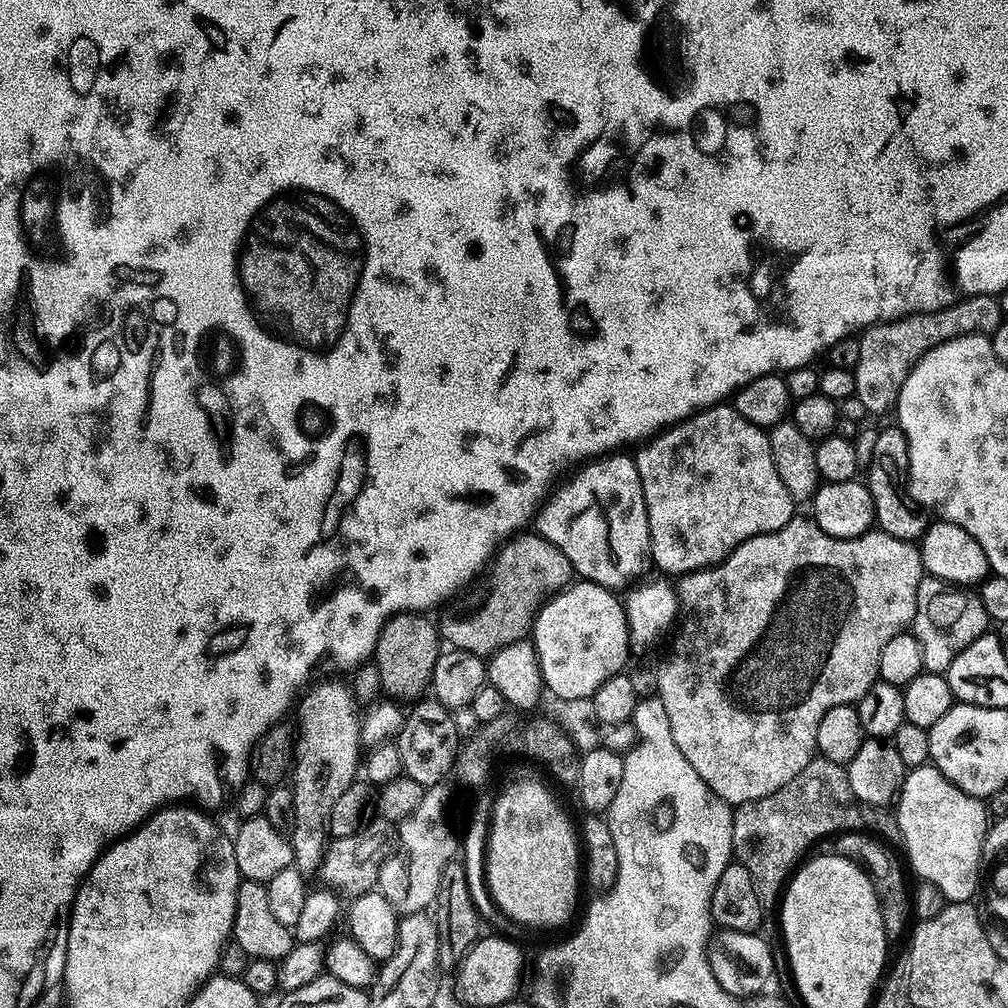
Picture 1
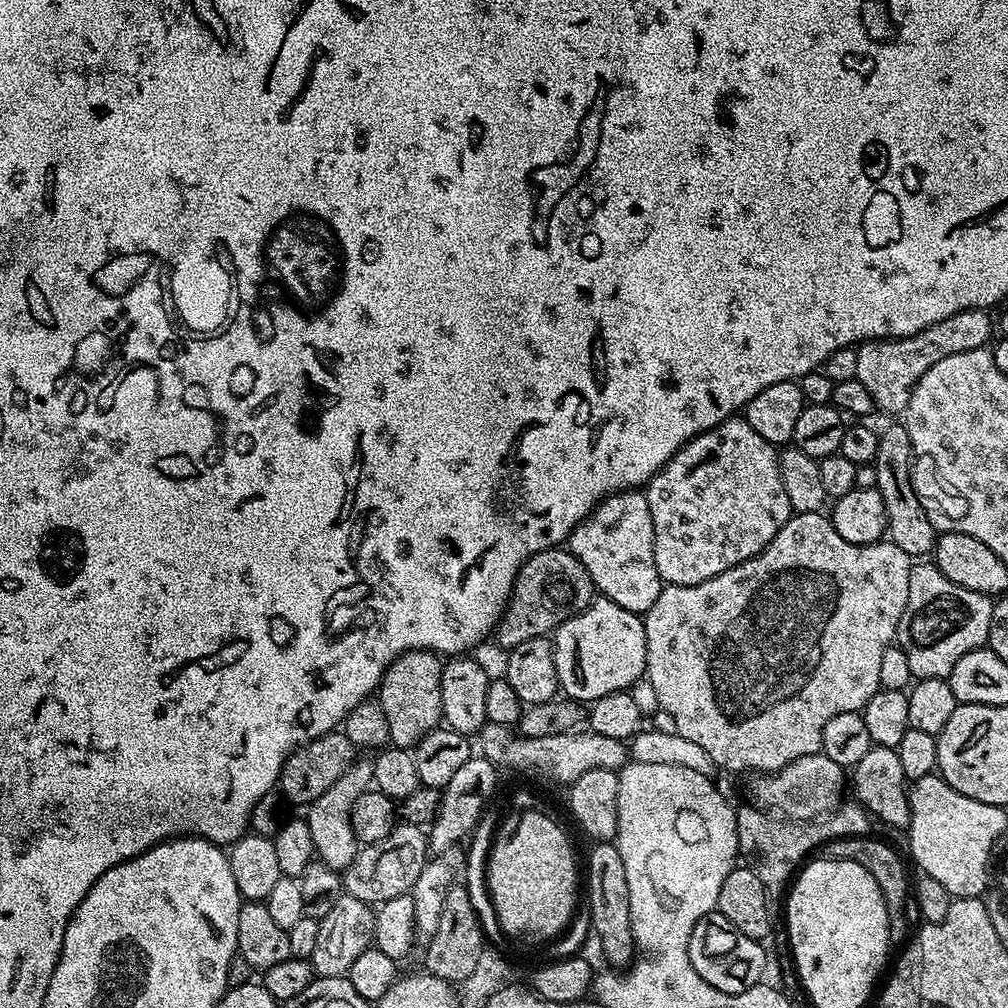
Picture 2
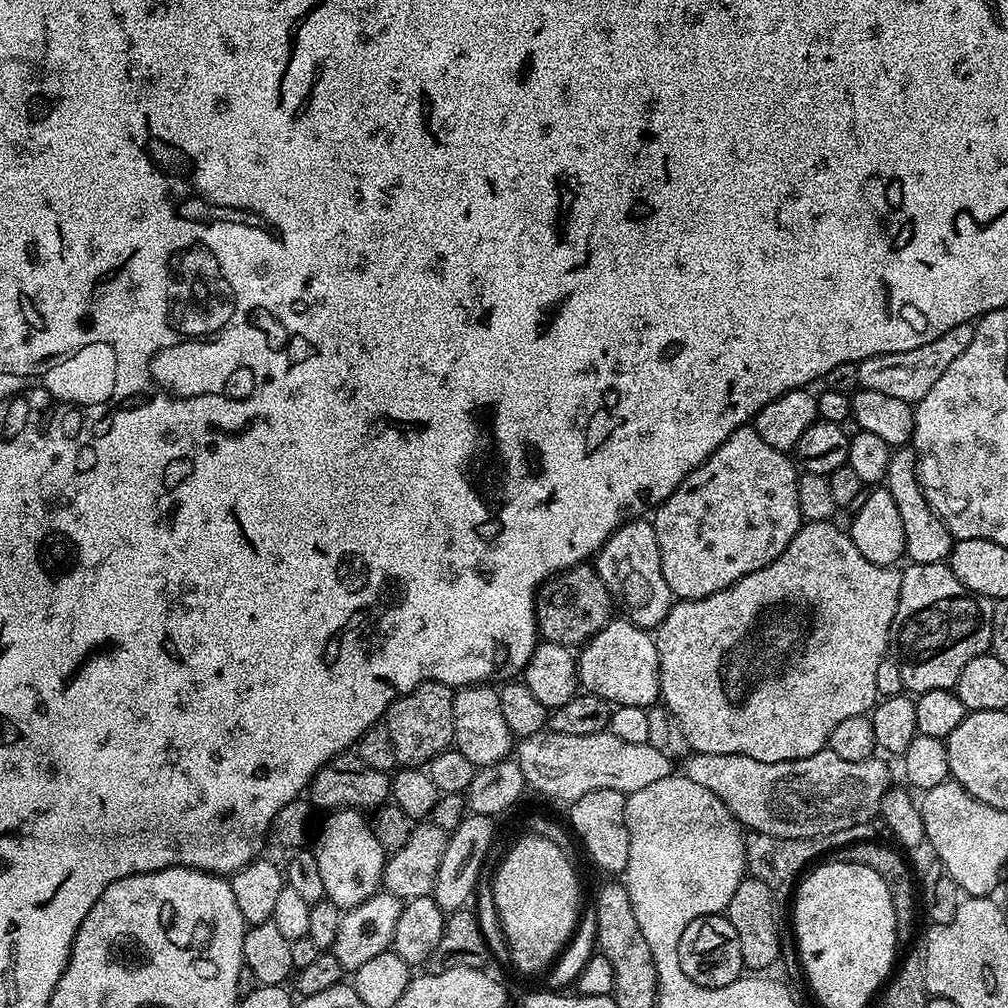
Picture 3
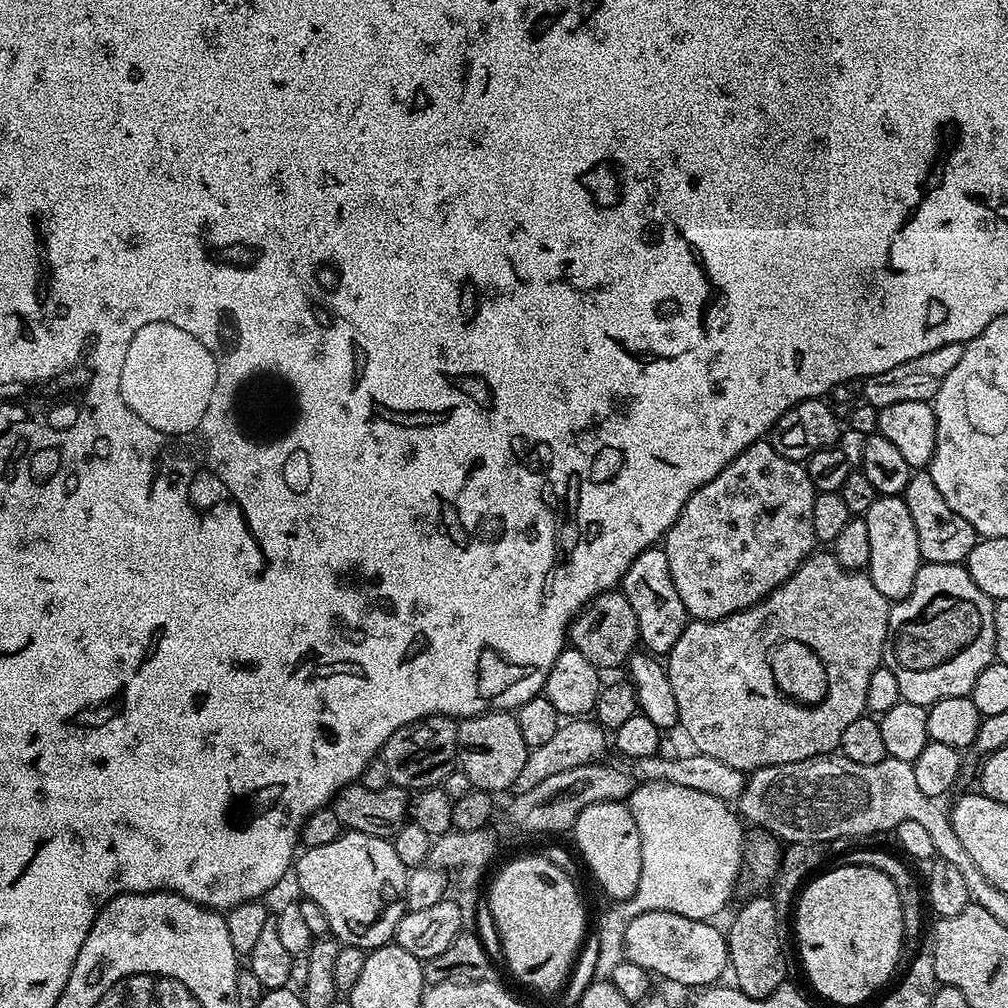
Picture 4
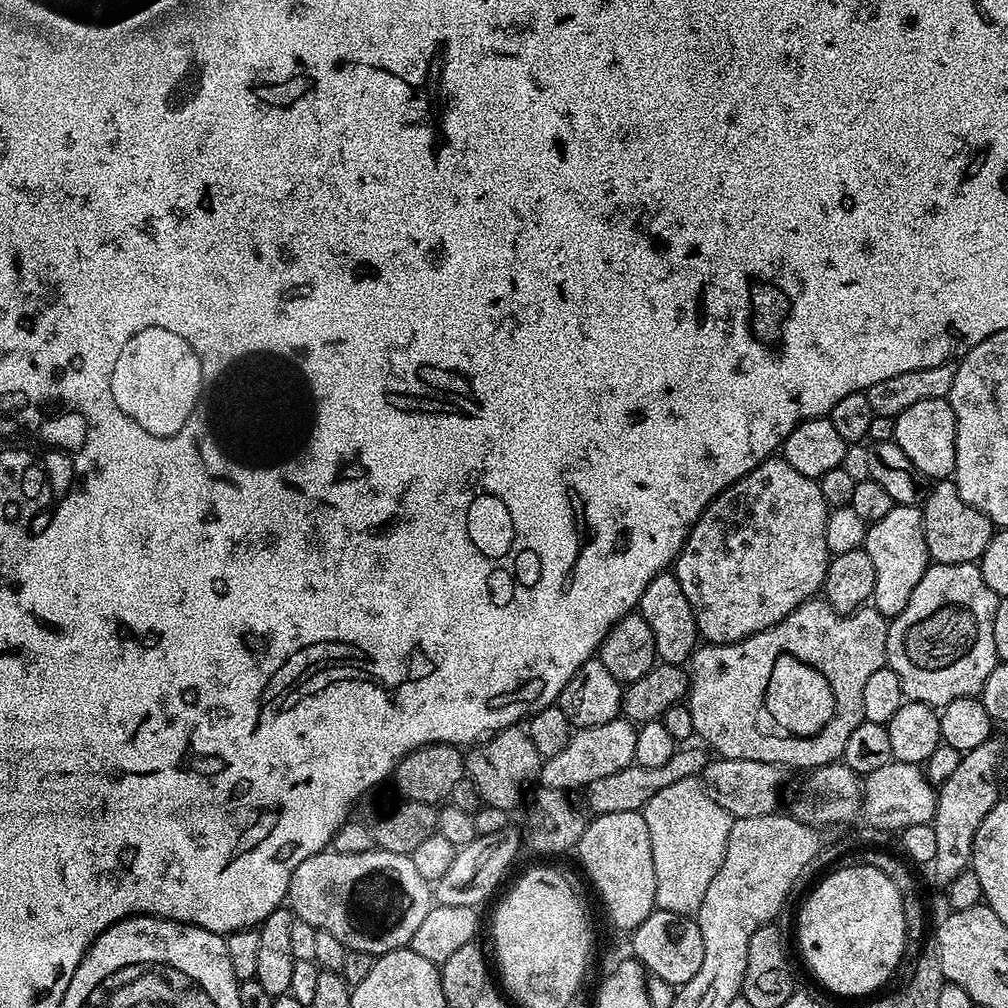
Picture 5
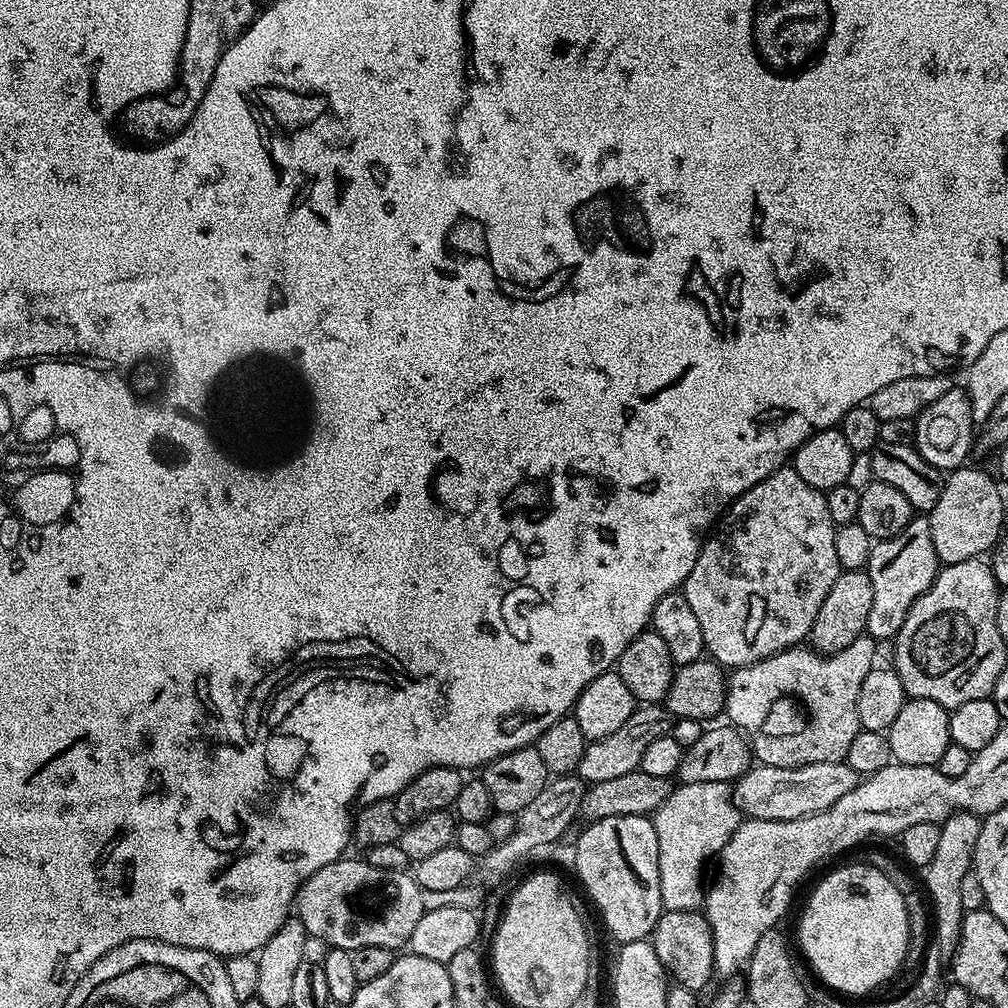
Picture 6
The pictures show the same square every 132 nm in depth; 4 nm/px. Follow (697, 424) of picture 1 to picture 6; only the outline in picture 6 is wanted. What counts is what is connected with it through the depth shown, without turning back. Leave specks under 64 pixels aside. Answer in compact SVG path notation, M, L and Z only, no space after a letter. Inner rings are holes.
M791 466L782 467L774 474L762 478L762 482L750 486L750 490L743 492L738 499L728 505L726 511L719 517L714 531L701 543L700 553L694 562L694 570L690 570L682 585L686 602L690 602L690 607L694 609L694 614L702 626L704 647L711 659L725 669L735 670L770 658L774 654L786 651L787 648L803 645L809 639L815 618L818 617L818 610L821 609L822 602L825 601L831 586L842 571L838 562L838 553L834 550L834 534L837 527L838 525L830 518L830 510L826 510L825 493L819 492L814 486L806 486L806 482L798 478L798 474Z

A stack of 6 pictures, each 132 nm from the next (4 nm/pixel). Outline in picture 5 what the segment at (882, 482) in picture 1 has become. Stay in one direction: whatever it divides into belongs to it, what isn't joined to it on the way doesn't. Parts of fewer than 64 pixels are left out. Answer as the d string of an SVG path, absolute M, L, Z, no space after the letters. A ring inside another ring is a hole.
M951 479L937 480L929 487L922 501L922 511L928 555L935 563L971 564L979 561L994 535L992 520L967 504Z

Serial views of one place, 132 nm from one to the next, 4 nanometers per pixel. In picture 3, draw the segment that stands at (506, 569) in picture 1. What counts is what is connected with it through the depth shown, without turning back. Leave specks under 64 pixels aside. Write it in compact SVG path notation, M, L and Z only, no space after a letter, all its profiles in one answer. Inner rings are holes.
M591 563L575 564L572 568L559 573L540 585L536 598L536 630L549 644L561 644L567 648L575 649L577 646L587 644L594 634L598 634L614 619L614 601L606 582L595 570Z

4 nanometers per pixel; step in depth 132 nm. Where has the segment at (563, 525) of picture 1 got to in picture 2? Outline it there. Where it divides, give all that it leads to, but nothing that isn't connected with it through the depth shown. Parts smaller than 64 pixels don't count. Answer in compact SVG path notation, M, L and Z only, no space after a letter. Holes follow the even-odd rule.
M643 491L616 492L601 500L591 516L572 531L566 544L576 555L578 562L586 566L586 574L590 574L593 589L603 599L613 600L615 604L622 606L622 610L630 610L637 614L648 612L650 606L658 602L662 581L658 574L658 566L654 566L654 522L650 518L648 498Z

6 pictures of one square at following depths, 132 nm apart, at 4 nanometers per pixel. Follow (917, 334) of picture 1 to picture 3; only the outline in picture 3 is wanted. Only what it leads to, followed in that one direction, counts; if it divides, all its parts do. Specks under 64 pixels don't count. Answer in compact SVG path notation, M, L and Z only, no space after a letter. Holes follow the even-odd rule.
M959 324L946 330L942 338L934 338L934 342L918 346L918 350L902 350L866 358L856 365L860 388L878 390L878 394L890 394L890 398L902 398L902 402L915 405L922 398L926 398L926 394L930 394L934 382L938 382L938 378L946 374L950 362L954 362L954 358L958 358L965 352L966 346L970 346L970 338L974 338L973 325Z

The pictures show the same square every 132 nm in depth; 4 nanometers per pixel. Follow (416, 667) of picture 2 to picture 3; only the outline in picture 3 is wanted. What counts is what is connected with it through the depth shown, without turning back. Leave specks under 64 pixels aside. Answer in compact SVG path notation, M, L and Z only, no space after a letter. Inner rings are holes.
M428 680L418 685L412 692L406 693L405 696L396 697L396 701L388 707L386 727L390 741L393 743L397 765L423 769L435 756L453 747L453 695L453 689L447 684L435 684L433 680Z

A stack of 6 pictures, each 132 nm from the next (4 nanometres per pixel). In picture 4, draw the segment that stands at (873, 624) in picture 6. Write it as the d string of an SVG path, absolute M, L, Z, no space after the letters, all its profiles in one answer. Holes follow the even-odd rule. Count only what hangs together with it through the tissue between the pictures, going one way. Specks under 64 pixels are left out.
M877 495L874 506L864 512L863 518L870 534L870 558L866 575L874 582L874 586L878 586L878 594L885 596L888 601L906 598L914 586L914 578L922 561L918 550L918 530L914 530L914 518L910 518L903 495Z

